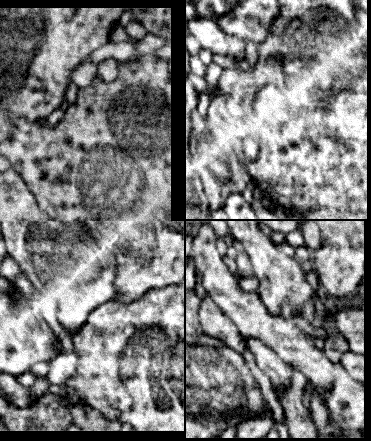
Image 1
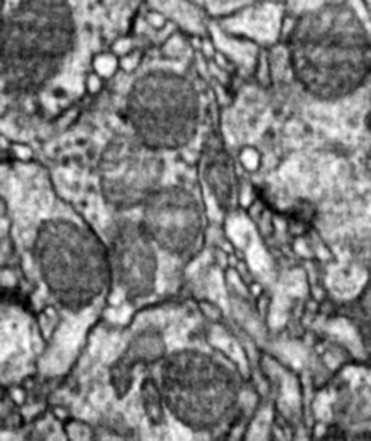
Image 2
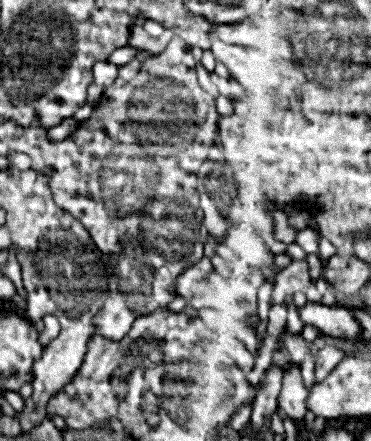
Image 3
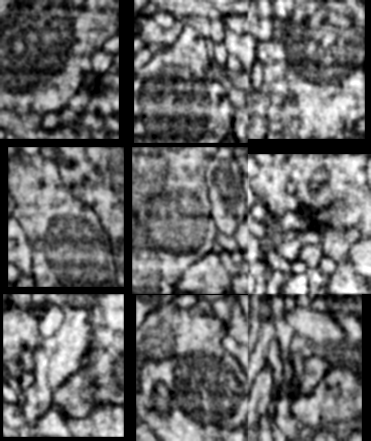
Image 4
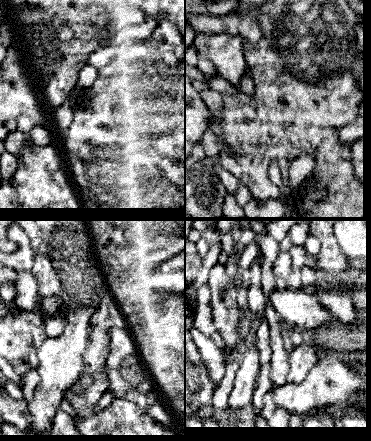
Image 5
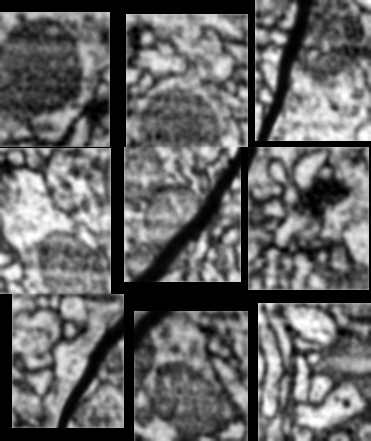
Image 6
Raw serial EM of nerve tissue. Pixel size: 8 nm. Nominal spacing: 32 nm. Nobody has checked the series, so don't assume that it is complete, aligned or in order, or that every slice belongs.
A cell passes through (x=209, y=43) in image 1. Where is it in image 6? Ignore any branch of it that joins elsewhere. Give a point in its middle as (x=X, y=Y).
(x=273, y=66)

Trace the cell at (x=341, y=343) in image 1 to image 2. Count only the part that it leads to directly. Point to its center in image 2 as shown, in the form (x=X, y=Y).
(x=333, y=360)

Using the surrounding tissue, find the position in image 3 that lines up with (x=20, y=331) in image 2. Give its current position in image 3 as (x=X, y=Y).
(x=19, y=338)

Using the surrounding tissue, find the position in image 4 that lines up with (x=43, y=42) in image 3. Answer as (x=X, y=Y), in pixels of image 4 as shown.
(x=39, y=27)

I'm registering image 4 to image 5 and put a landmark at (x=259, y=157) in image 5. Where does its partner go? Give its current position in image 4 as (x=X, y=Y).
(x=274, y=171)

